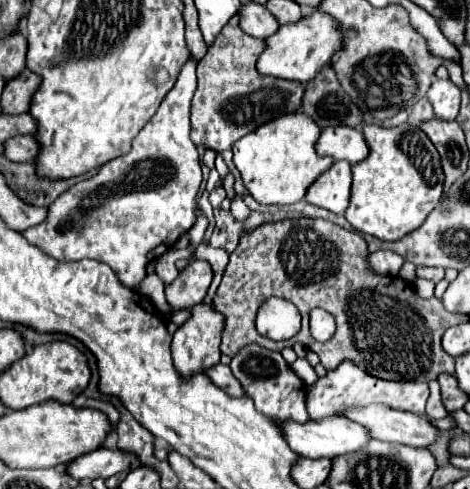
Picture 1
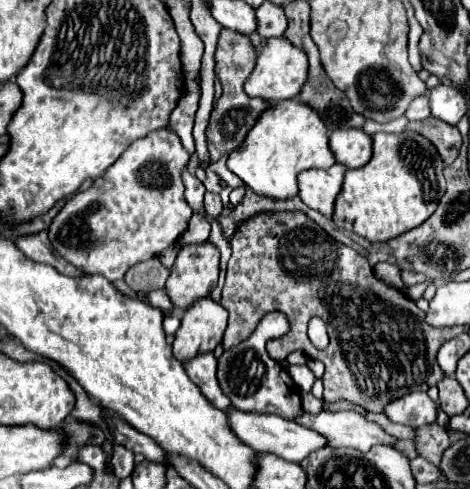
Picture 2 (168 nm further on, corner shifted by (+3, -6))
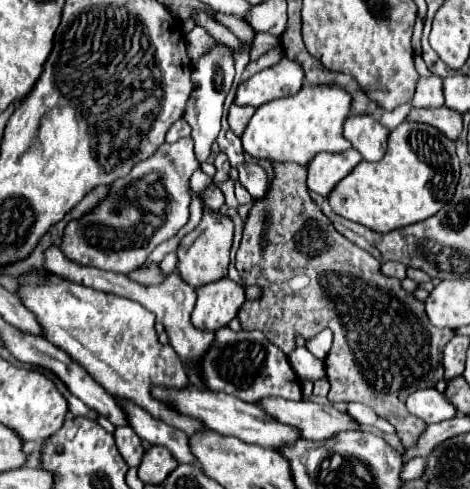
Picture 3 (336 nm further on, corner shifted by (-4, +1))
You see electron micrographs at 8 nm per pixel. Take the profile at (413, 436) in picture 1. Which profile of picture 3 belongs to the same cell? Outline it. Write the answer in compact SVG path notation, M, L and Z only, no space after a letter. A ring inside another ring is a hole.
M269 398L261 402L263 410L283 424L299 428L301 436L307 440L327 440L345 430L359 430L359 422L339 412L331 404L315 404L311 400L279 400Z

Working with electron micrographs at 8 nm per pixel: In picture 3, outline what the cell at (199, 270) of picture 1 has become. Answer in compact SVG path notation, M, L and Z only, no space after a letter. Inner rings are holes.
M205 210L199 226L193 232L189 232L177 248L179 276L193 288L201 288L209 282L217 282L217 280L225 278L227 266L229 266L231 242L233 242L233 222L227 216L223 216L221 212Z

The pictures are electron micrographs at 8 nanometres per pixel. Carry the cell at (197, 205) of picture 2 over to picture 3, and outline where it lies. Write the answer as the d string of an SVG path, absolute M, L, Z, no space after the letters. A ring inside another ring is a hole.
M217 42L217 46L205 54L203 58L199 58L197 62L193 62L193 72L191 72L191 80L193 80L193 92L185 110L185 120L191 124L193 128L193 140L195 140L195 156L199 160L199 164L203 164L209 154L211 154L211 144L215 142L217 134L219 134L219 124L221 124L221 112L223 112L223 102L225 96L231 90L233 84L233 76L235 76L235 68L233 68L233 50L221 42Z

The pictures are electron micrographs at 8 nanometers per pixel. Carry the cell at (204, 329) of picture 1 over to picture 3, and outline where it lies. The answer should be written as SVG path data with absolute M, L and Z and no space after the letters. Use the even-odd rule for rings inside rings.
M229 278L201 286L197 290L197 304L191 314L191 324L195 328L217 332L237 316L237 310L243 302L245 288Z

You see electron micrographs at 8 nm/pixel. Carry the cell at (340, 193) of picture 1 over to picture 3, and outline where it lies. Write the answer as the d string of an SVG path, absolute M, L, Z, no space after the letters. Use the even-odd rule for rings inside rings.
M347 150L339 154L319 154L307 166L307 188L327 198L327 194L363 160L357 150Z

